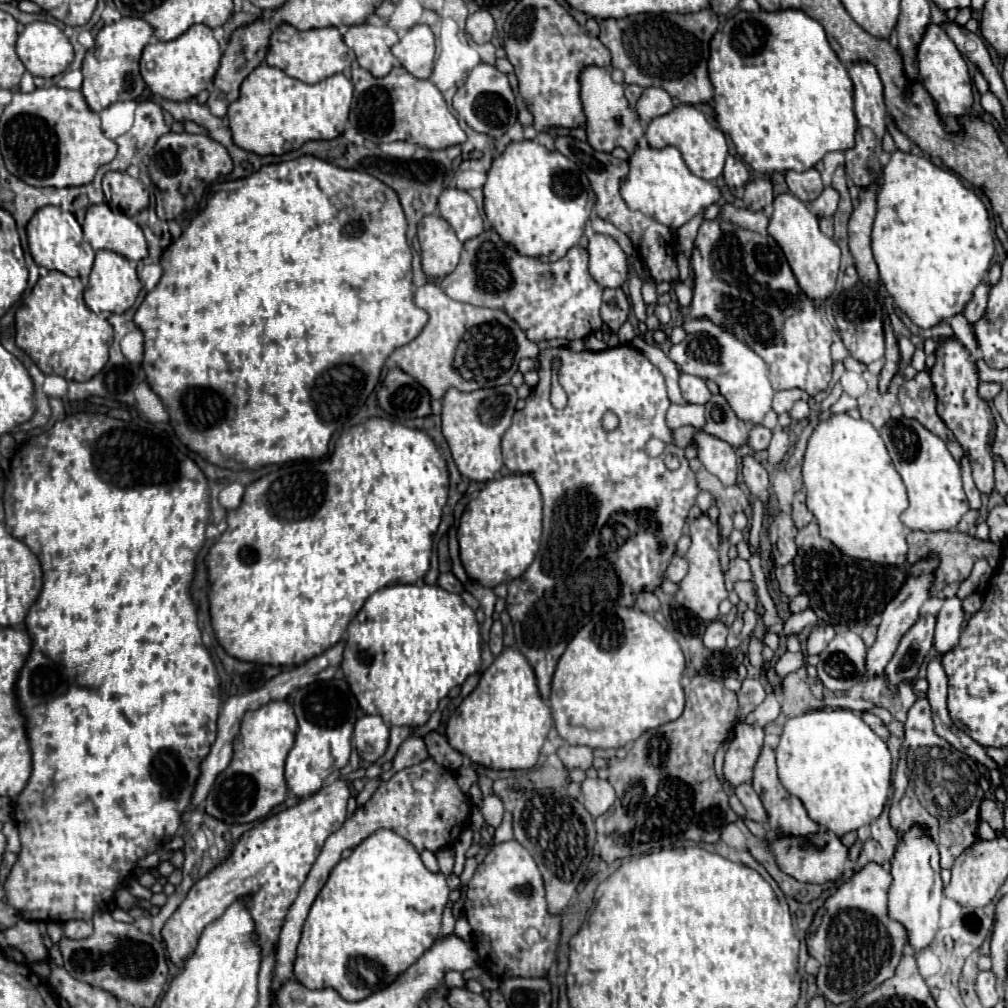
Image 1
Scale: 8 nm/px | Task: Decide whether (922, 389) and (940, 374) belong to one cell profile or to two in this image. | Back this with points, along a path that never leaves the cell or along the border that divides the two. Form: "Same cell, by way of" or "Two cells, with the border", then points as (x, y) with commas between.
Two cells, with the border (929, 372), (933, 390), (936, 394), (936, 413), (944, 421), (946, 427), (954, 434), (956, 441), (960, 443), (965, 451), (965, 456)

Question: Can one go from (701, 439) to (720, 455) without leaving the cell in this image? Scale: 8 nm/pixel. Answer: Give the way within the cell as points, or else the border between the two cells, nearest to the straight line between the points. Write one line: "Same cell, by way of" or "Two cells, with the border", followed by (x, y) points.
Same cell, by way of (713, 463)

